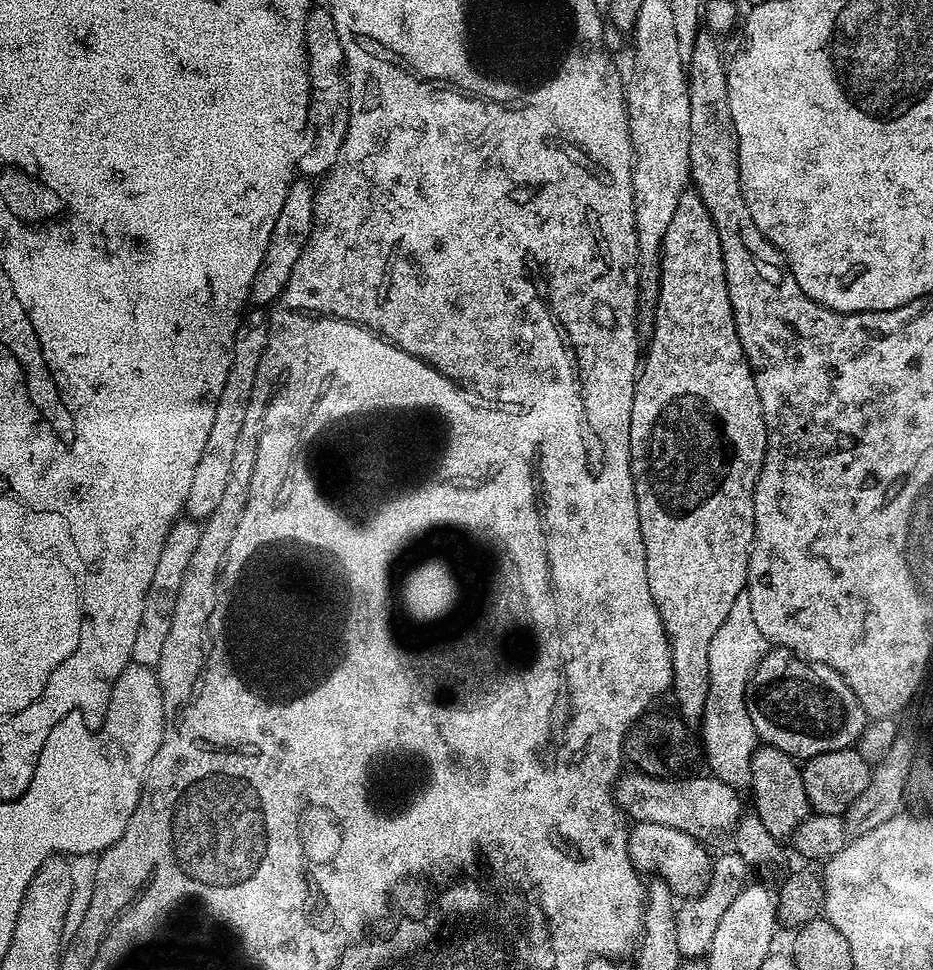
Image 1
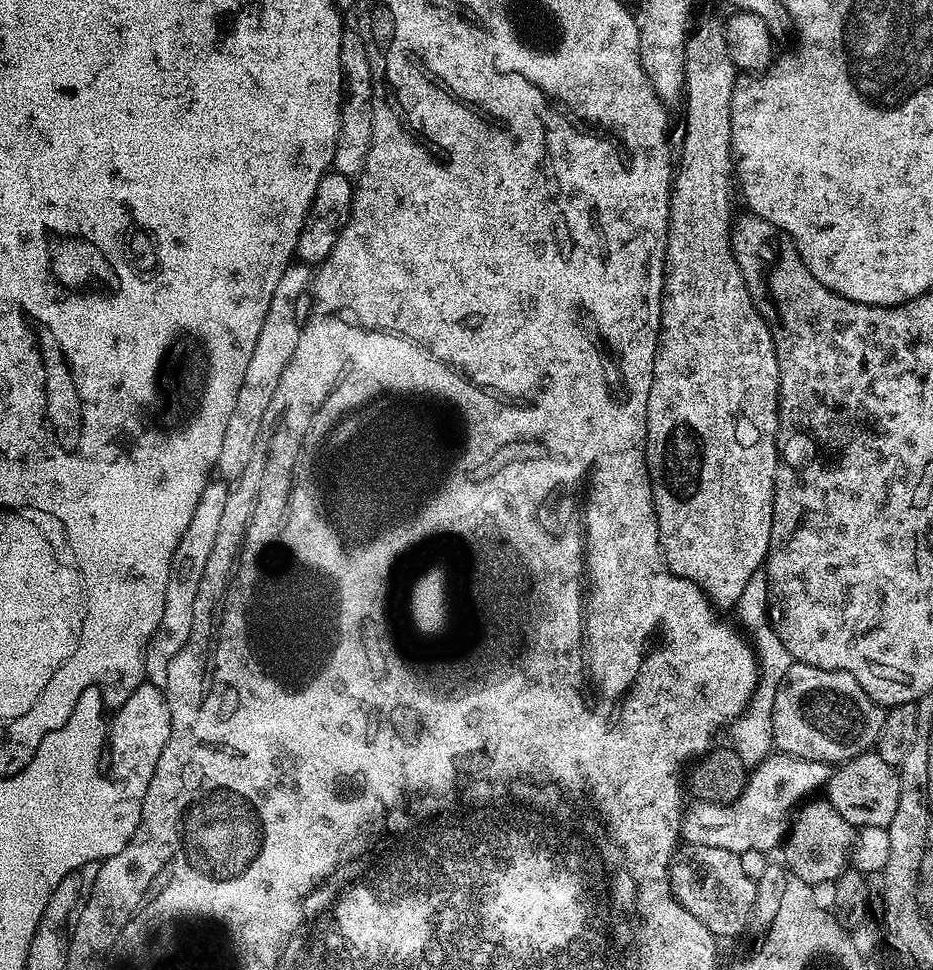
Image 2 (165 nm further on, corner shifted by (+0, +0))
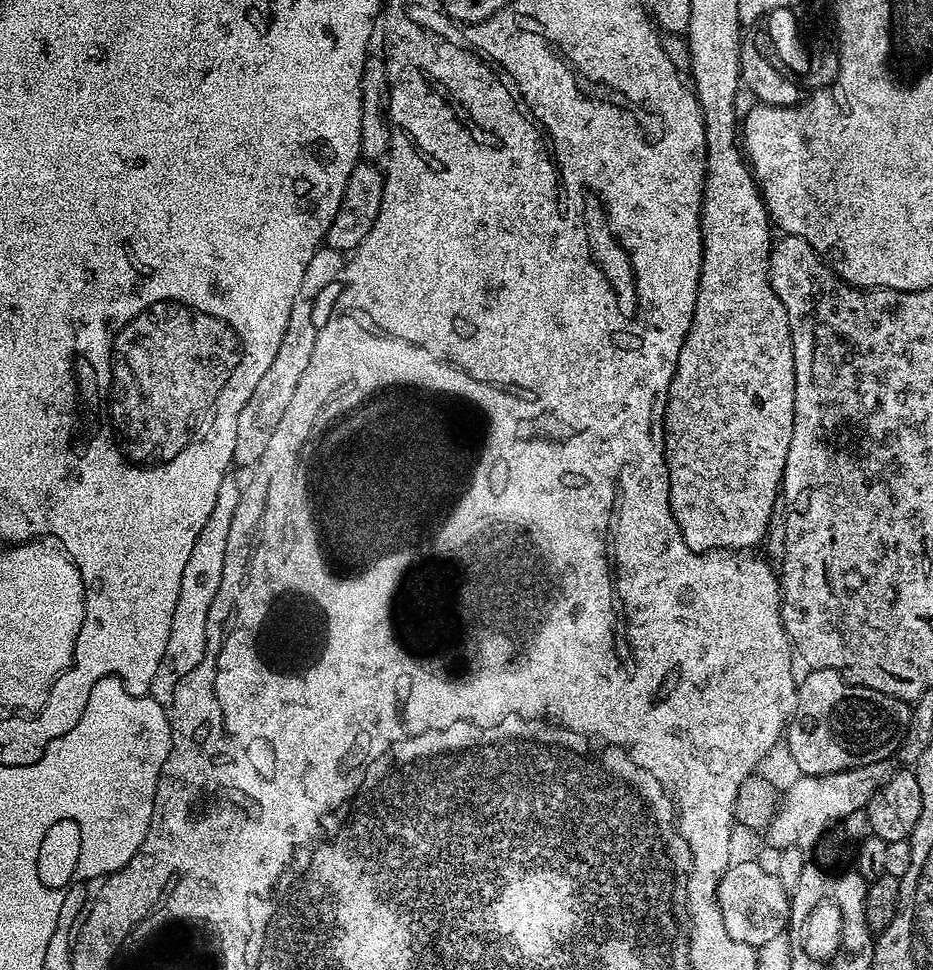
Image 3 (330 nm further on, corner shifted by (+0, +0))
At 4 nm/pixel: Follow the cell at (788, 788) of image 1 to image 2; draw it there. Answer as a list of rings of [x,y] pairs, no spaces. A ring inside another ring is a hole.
[[[826,798],[809,799],[805,801],[795,813],[794,823],[791,825],[789,832],[785,835],[785,839],[782,844],[784,848],[784,859],[782,859],[783,865],[786,870],[793,876],[801,878],[807,884],[813,886],[821,886],[828,882],[833,883],[837,877],[841,875],[848,864],[848,855],[851,849],[851,844],[854,839],[854,826],[847,822],[846,818],[842,817],[842,814],[838,812]]]

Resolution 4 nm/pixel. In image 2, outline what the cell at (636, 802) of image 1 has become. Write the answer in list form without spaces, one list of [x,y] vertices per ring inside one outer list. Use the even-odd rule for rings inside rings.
[[[781,751],[769,754],[749,771],[746,786],[737,800],[729,804],[711,804],[702,800],[693,803],[693,808],[681,815],[683,843],[716,846],[739,854],[746,850],[771,853],[771,848],[785,839],[794,809],[805,798],[811,797],[815,788],[823,789],[829,775],[829,765],[822,762],[788,756]]]

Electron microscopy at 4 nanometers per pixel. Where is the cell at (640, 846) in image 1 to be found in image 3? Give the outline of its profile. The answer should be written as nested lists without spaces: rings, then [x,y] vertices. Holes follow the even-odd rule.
[[[748,858],[737,862],[731,863],[728,871],[718,879],[714,898],[730,938],[734,938],[737,944],[759,948],[785,933],[792,900],[778,877],[765,873],[755,860]]]

